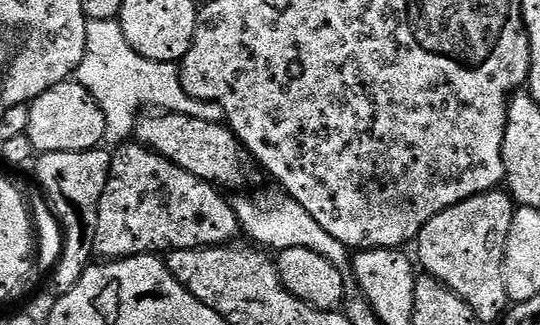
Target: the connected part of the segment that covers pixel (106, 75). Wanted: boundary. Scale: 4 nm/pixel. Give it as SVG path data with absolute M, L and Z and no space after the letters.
M111 18L89 22L87 48L83 52L83 60L77 66L75 80L83 84L91 96L95 96L95 104L99 104L105 121L105 142L113 148L130 141L138 117L146 108L157 112L186 114L195 120L225 122L225 113L219 104L200 102L187 96L181 83L180 69L172 62L156 62L139 56L139 52L127 44L127 36L123 36L120 21Z

